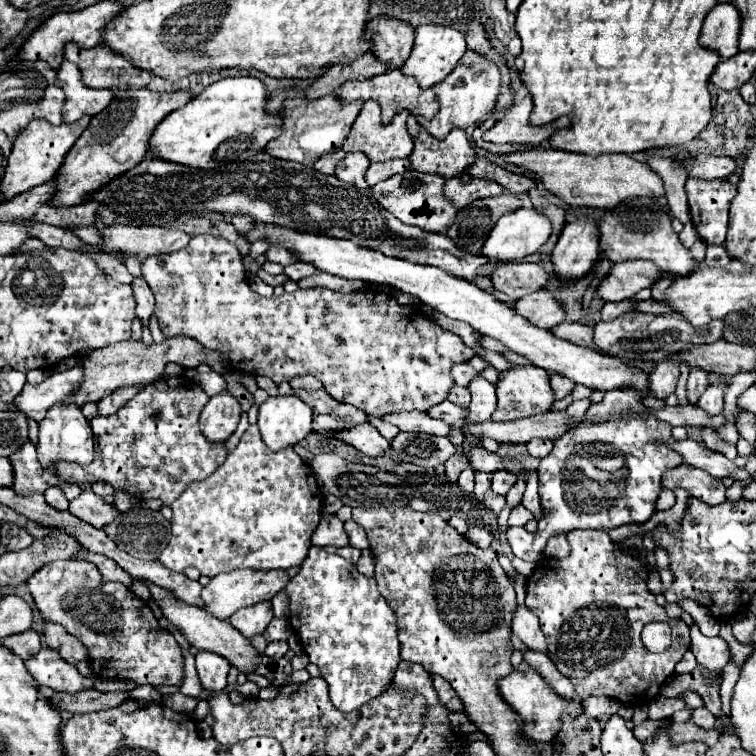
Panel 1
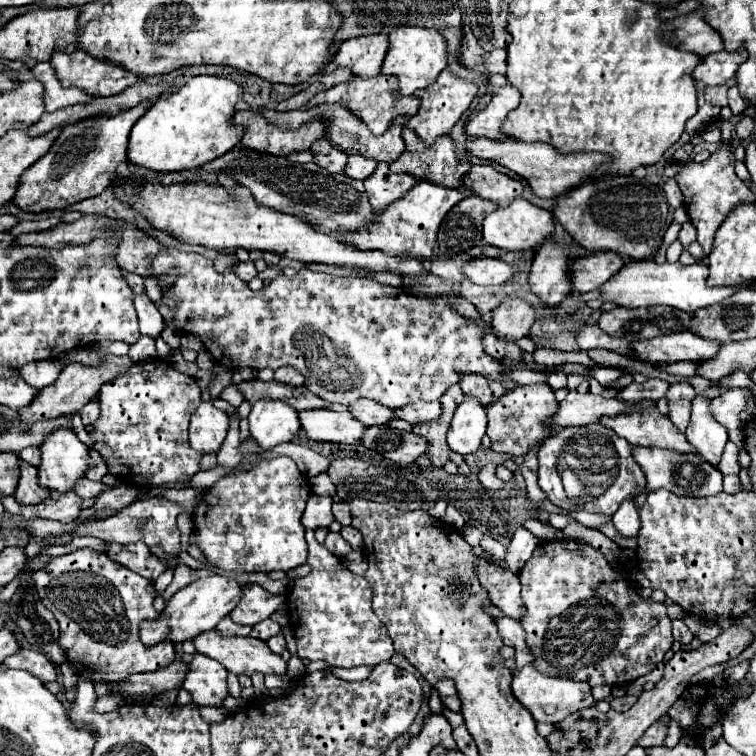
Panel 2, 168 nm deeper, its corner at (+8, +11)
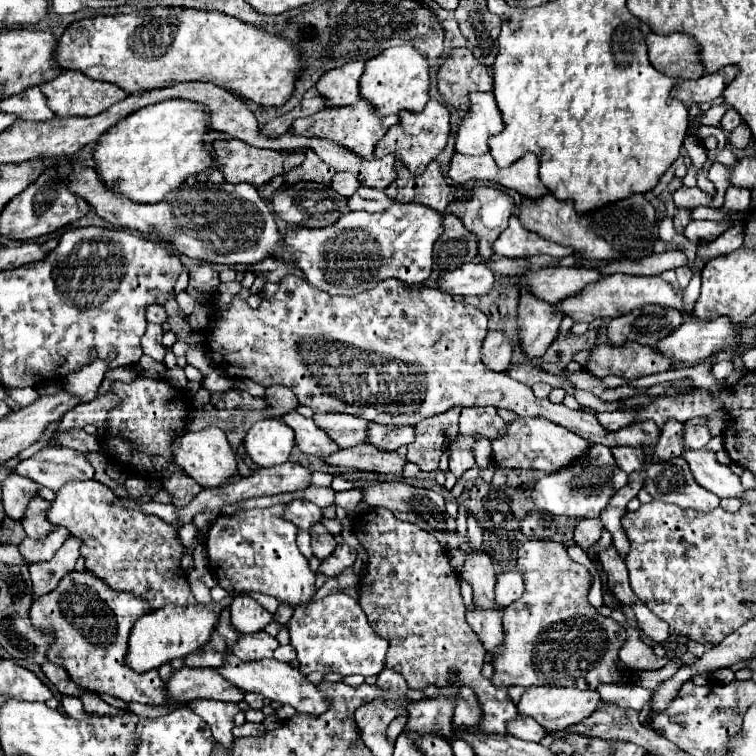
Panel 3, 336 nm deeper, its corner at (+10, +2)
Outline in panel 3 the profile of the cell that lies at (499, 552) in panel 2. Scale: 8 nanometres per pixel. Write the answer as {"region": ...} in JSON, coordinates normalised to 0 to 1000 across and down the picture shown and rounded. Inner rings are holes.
{"region":[[[623,677],[618,680],[618,709],[620,709],[623,722],[628,728],[636,728],[639,725],[639,702],[636,696],[634,696],[634,690],[628,688],[628,683]]]}

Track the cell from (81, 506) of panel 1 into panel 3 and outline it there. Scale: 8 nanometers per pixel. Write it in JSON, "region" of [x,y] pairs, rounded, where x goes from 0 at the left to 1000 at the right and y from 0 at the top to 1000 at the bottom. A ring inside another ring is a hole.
{"region":[[[75,696],[62,712],[57,714],[44,714],[44,712],[33,712],[25,720],[25,730],[33,741],[33,746],[49,746],[49,743],[65,743],[70,738],[70,733],[81,725],[81,720],[89,714],[91,704],[81,696]]]}

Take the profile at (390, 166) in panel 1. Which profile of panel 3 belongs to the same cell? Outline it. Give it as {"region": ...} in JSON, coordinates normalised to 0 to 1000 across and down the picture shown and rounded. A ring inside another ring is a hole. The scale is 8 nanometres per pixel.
{"region":[[[446,228],[435,243],[440,251],[446,251],[446,257],[462,262],[472,249],[475,249],[475,238],[467,230],[459,228]]]}

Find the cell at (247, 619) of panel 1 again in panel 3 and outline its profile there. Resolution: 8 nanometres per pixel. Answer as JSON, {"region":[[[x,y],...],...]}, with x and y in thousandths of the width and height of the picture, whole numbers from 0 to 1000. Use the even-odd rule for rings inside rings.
{"region":[[[313,786],[306,799],[306,823],[319,839],[335,839],[348,833],[361,820],[361,812],[356,812],[340,794],[335,794],[329,786]]]}

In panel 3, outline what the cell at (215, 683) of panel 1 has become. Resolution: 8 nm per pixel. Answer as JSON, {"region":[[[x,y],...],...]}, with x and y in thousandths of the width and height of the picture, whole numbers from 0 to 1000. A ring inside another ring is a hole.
{"region":[[[258,926],[250,929],[250,937],[255,937],[258,944],[263,944],[282,968],[284,981],[292,987],[303,989],[308,984],[308,947],[316,942],[313,931],[300,931],[300,929],[287,929],[287,926]]]}

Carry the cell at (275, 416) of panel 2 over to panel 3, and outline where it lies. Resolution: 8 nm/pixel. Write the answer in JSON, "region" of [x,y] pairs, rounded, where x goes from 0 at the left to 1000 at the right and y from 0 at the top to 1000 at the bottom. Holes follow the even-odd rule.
{"region":[[[356,553],[337,558],[329,566],[321,590],[340,616],[358,619],[382,608],[390,590],[390,577],[374,556]]]}

